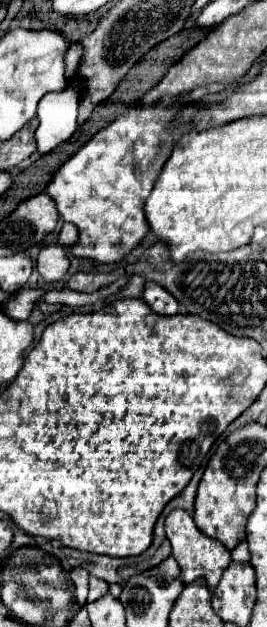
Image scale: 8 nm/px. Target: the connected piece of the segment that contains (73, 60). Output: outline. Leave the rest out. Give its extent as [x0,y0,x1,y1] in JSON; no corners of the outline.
[64,44,80,82]

